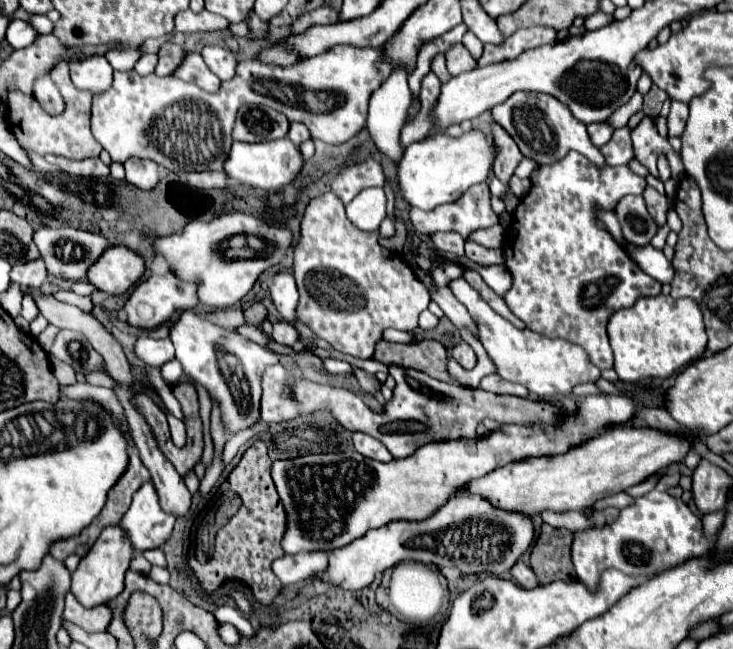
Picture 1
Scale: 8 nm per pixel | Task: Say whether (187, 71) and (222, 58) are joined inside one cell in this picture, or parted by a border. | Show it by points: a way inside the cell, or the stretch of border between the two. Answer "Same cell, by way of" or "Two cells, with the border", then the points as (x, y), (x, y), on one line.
Two cells, with the border (201, 54), (204, 58), (204, 61), (206, 62), (206, 65), (210, 68), (210, 71), (212, 71), (212, 73), (215, 73), (223, 82)

